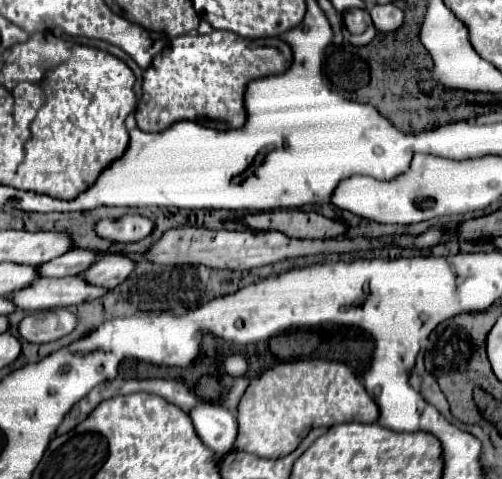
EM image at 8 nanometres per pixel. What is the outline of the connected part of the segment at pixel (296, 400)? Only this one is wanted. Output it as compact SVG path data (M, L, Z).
M306 359L280 363L252 381L238 405L238 439L234 449L256 453L264 459L286 457L292 453L312 427L338 423L376 423L380 409L362 383L344 363Z

